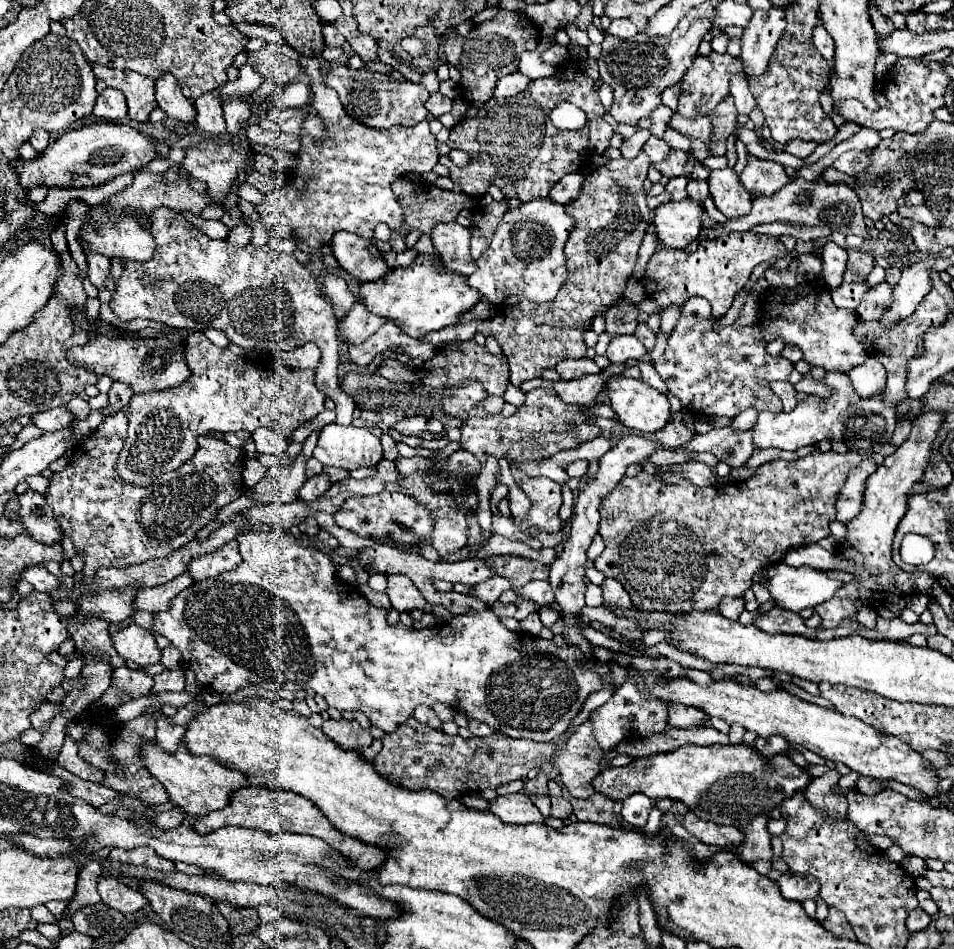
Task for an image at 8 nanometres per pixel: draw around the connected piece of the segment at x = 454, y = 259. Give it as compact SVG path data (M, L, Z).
M458 222L438 224L432 232L434 248L446 270L460 276L470 276L476 272L476 260L470 256L470 230Z

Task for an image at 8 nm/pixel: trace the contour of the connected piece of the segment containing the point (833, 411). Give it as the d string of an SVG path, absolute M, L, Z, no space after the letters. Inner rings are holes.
M826 372L822 382L832 390L828 398L820 396L808 396L806 400L798 402L798 406L786 414L772 414L772 412L760 412L758 422L752 428L754 434L754 446L764 450L768 446L780 448L780 450L798 450L802 446L818 444L820 440L840 438L846 442L850 450L872 450L876 444L886 444L892 438L894 432L894 404L886 404L886 398L882 392L862 398L854 392L850 378L846 372ZM876 416L884 420L876 420Z

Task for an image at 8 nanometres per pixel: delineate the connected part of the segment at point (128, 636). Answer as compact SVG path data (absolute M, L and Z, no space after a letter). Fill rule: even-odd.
M130 624L128 628L116 632L112 636L112 642L126 662L134 662L140 666L160 662L160 650L156 646L154 634L146 628Z

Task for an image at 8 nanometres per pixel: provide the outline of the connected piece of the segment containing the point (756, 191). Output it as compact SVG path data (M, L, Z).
M756 156L748 158L748 164L740 174L740 184L752 196L772 196L788 182L790 182L790 176L784 172L782 164L760 160Z

